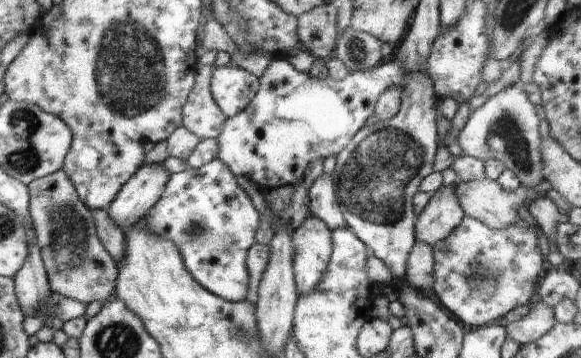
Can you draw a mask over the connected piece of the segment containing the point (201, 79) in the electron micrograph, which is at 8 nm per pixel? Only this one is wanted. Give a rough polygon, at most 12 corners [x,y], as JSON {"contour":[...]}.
{"contour":[[214,64],[197,70],[182,126],[217,139],[226,121],[212,97]]}

